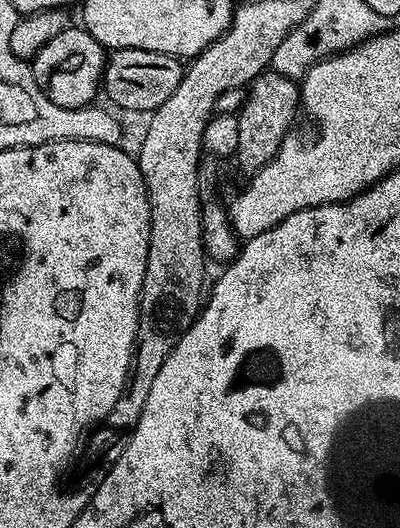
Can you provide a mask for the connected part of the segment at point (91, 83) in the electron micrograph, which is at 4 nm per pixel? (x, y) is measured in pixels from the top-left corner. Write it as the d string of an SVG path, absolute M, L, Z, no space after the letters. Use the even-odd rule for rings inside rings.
M70 25L58 37L46 41L42 49L30 60L33 77L42 93L62 109L89 106L102 87L106 48L83 26Z

